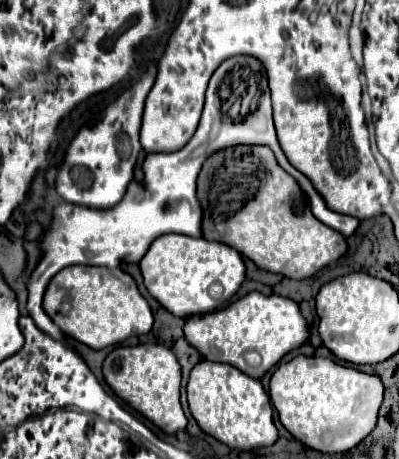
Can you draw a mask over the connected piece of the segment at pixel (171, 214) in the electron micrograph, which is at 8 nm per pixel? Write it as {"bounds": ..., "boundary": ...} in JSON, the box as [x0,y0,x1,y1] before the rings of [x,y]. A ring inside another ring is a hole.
{"bounds":[26,55,360,343],"boundary":[[[236,55],[236,57],[226,59],[214,71],[214,75],[208,83],[208,89],[206,89],[206,105],[204,105],[202,119],[200,119],[200,125],[198,125],[194,137],[180,151],[150,153],[142,165],[144,183],[142,185],[134,183],[128,189],[128,195],[124,195],[120,205],[112,207],[112,211],[92,211],[86,207],[60,203],[54,209],[52,229],[46,233],[46,237],[42,241],[44,255],[42,255],[38,267],[34,269],[34,273],[28,281],[28,305],[26,307],[28,307],[28,313],[34,319],[36,327],[40,327],[44,333],[52,335],[56,341],[64,343],[62,331],[54,325],[54,321],[42,309],[44,291],[46,291],[50,279],[60,269],[70,267],[70,265],[104,265],[108,269],[114,269],[120,263],[140,261],[144,257],[144,253],[148,251],[150,243],[160,235],[182,233],[182,235],[190,235],[190,237],[202,237],[202,215],[204,215],[204,211],[202,211],[200,201],[196,197],[198,173],[200,173],[204,161],[212,153],[226,149],[226,147],[236,147],[236,145],[268,145],[274,151],[280,167],[286,173],[290,173],[298,181],[302,191],[308,195],[310,205],[312,205],[312,213],[316,219],[320,219],[328,227],[340,231],[344,237],[350,237],[358,229],[360,221],[356,217],[330,211],[326,207],[324,199],[320,197],[320,193],[308,181],[308,177],[304,177],[298,169],[294,169],[288,163],[286,155],[282,153],[282,149],[278,145],[276,131],[274,131],[266,69],[254,57]],[[220,93],[228,93],[228,95],[232,95],[232,99],[236,97],[236,93],[240,95],[240,109],[238,109],[238,117],[234,121],[224,111],[224,101],[226,101],[224,97],[228,97],[228,95],[220,95]]]}

